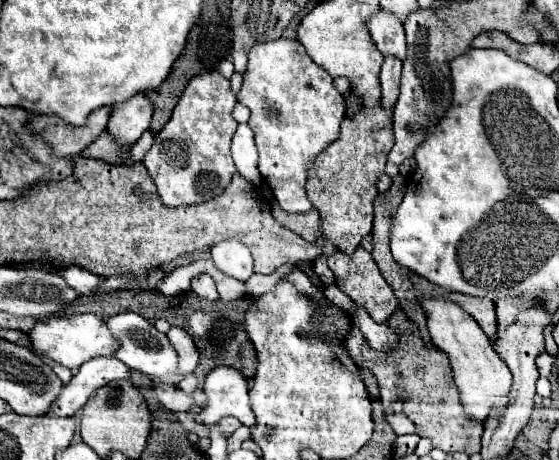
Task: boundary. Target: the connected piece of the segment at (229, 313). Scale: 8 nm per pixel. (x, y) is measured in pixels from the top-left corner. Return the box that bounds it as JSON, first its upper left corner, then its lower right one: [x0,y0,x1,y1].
[130,290,256,408]

